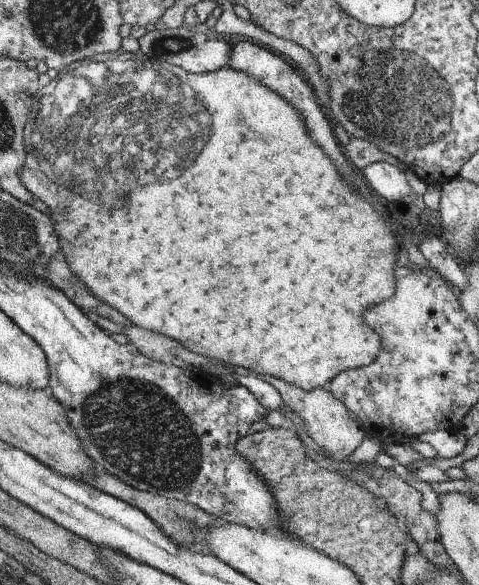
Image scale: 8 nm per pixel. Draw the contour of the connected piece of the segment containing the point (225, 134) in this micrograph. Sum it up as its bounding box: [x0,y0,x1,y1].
[21,51,403,391]

